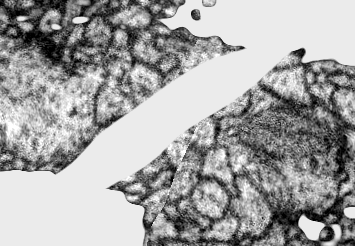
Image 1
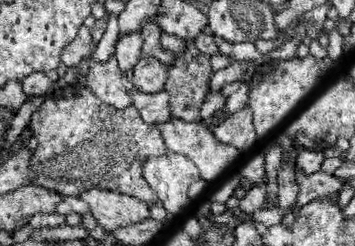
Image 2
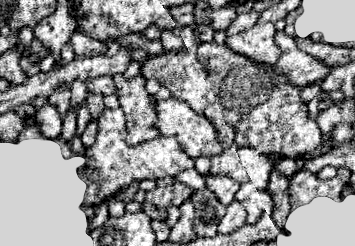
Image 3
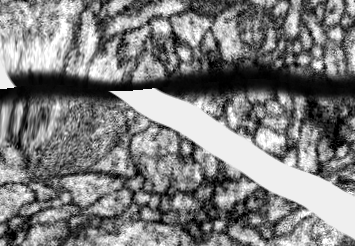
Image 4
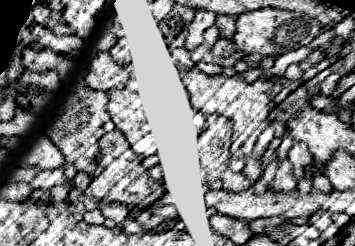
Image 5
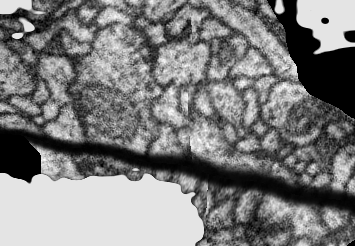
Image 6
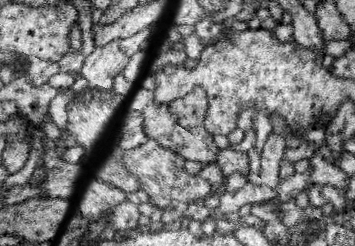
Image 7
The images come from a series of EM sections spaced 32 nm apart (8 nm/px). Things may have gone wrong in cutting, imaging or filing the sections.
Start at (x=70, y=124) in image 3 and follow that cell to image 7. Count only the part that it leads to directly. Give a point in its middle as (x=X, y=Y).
(x=263, y=125)

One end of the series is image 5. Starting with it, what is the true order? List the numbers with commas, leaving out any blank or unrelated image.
5, 3, 6, 7, 4, 1, 2

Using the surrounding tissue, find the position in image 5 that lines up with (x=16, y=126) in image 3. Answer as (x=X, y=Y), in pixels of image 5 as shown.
(x=335, y=170)

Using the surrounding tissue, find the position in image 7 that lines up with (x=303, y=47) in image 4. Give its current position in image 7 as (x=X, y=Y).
(x=270, y=12)

